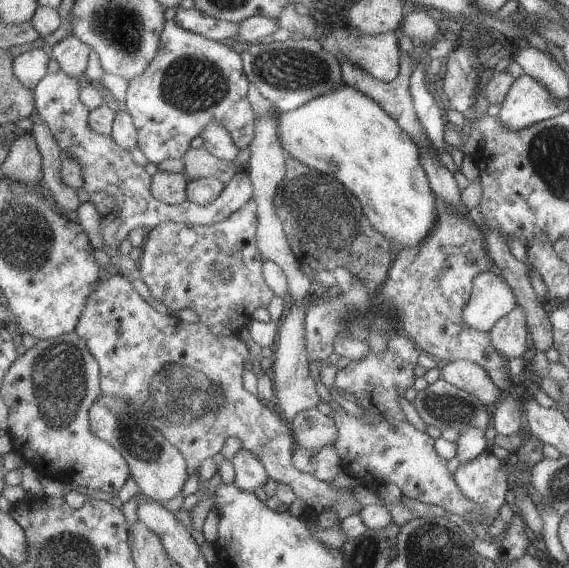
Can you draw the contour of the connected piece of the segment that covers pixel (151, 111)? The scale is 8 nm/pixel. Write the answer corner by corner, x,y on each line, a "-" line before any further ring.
175,19
166,23
162,47
150,68
128,84
125,109
130,111
136,128
139,128
139,149
156,166
166,159
183,159
192,148
192,140
201,136
210,122
222,122
240,149
248,148
254,142
254,106
248,100
250,79
246,76
242,55
216,39
186,30

